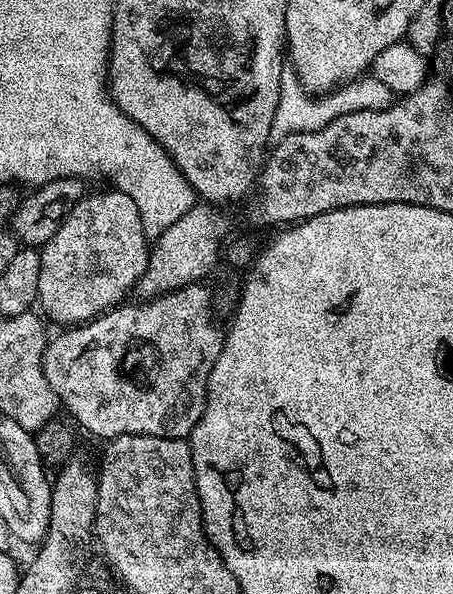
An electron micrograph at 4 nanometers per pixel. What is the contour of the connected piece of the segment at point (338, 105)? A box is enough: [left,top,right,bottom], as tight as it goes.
[271,69,393,144]

